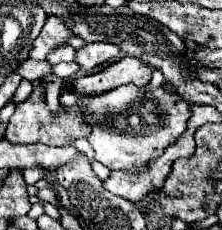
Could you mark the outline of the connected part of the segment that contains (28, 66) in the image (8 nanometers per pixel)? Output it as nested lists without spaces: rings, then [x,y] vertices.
[[[28,58],[28,60],[24,60],[24,62],[18,66],[16,72],[18,72],[24,80],[32,82],[32,80],[36,80],[36,78],[42,78],[44,74],[52,74],[52,66],[50,66],[46,60],[34,62],[32,58]]]

